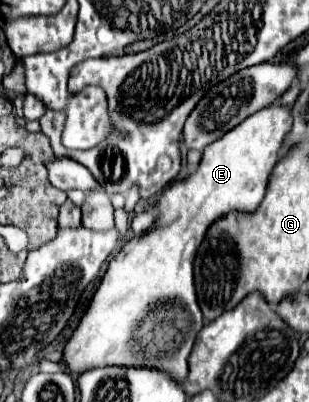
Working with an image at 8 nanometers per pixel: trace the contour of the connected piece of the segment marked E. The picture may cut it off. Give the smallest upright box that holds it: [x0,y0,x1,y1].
[61,105,293,385]

